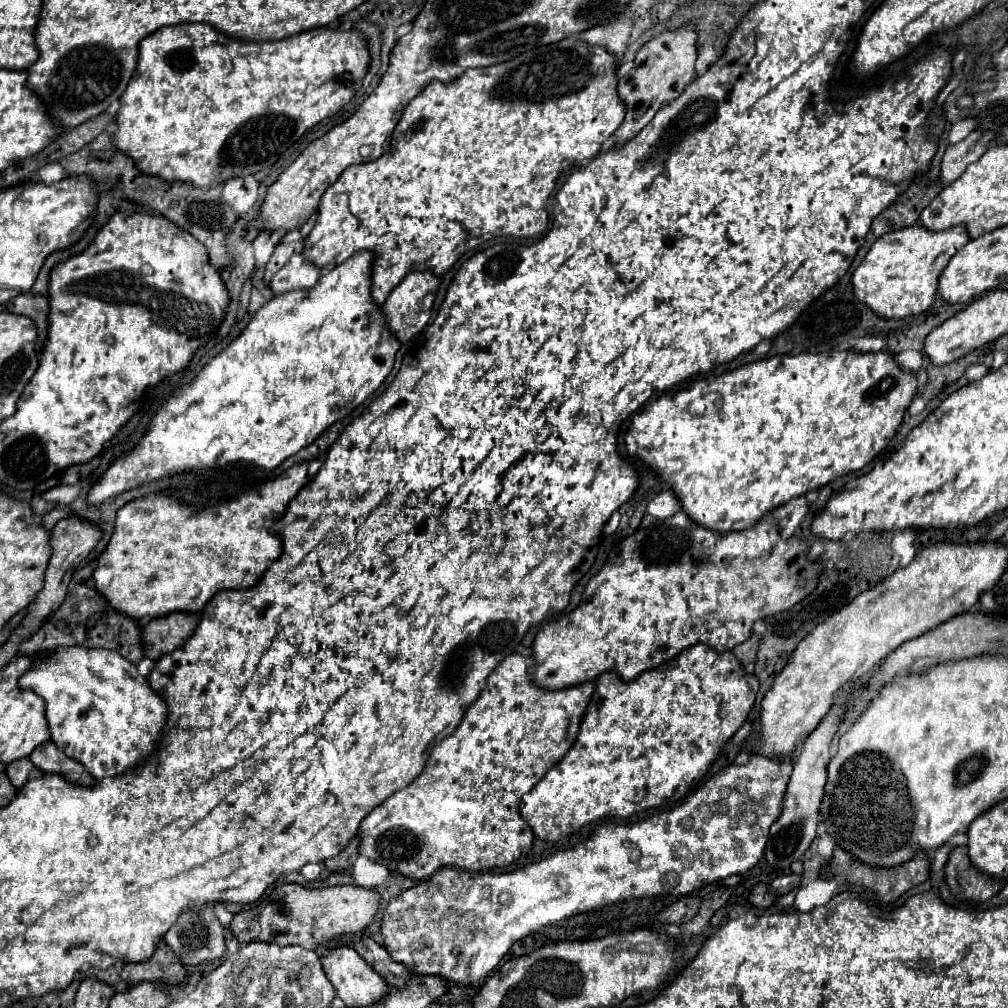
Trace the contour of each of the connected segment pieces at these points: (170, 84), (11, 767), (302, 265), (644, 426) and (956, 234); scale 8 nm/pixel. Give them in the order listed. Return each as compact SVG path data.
M207 24L165 26L165 28L159 28L157 32L149 34L139 46L137 68L133 72L133 78L131 78L127 90L121 96L121 106L115 116L117 130L113 134L113 144L117 150L121 150L123 154L127 154L129 158L135 160L139 172L157 176L159 180L169 182L169 184L181 182L181 184L191 184L195 188L211 188L211 186L227 182L229 178L251 176L251 174L271 168L279 160L279 156L289 146L293 146L309 128L313 128L321 120L337 114L361 88L361 80L367 72L367 66L369 66L367 44L365 44L365 38L355 30L341 32L337 28L313 28L313 30L307 30L307 32L277 40L277 42L237 42L237 40L223 36L221 32L217 32L215 28L211 28Z
M25 758L25 760L15 760L15 762L11 762L11 764L7 764L7 776L9 776L9 780L11 780L11 784L15 786L15 788L21 788L29 778L37 778L37 776L41 776L43 772L41 770L37 770L33 764L31 764L31 760L29 758Z
M295 254L289 264L285 264L269 282L273 294L285 294L291 290L309 290L319 280L319 268L313 268L303 260L301 254Z
M831 350L831 352L823 352L823 354L809 354L809 352L801 352L797 356L771 356L771 358L763 358L757 362L749 362L733 372L715 376L715 378L699 378L693 384L689 384L687 388L675 392L671 398L669 394L661 394L657 396L651 404L647 404L639 414L633 416L629 430L625 432L623 444L625 450L637 450L635 458L639 462L643 462L647 468L651 468L657 476L659 482L669 484L669 488L673 490L673 494L677 496L681 510L699 526L713 530L713 532L739 532L745 530L749 526L753 526L763 514L775 510L777 506L789 502L791 498L803 496L809 490L817 490L829 482L833 482L835 478L847 476L851 472L861 470L863 466L867 466L885 446L887 442L893 438L895 430L899 428L901 420L903 420L903 412L907 410L907 406L911 404L913 396L917 392L917 378L911 372L901 372L901 368L893 362L893 356L887 354L885 350L881 352L855 352L855 350Z
M909 226L883 234L855 268L851 282L853 294L879 318L907 318L925 312L935 300L939 272L969 242L965 228L949 228L945 232L929 232L921 226Z

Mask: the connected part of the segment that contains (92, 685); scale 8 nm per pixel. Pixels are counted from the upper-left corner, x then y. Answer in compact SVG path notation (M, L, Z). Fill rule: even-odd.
M59 646L41 656L21 678L23 690L33 690L45 700L45 714L51 732L51 740L65 752L81 762L91 776L105 778L121 774L123 770L139 764L155 744L165 720L167 704L149 688L145 676L125 660L121 654L107 648L83 648L83 646Z

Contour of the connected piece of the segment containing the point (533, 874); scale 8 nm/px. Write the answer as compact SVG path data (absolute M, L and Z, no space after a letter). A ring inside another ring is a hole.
M753 754L747 764L729 764L719 776L709 778L695 788L685 802L671 812L655 814L629 826L601 824L589 840L571 850L533 862L525 868L505 874L469 874L461 870L441 870L429 880L405 890L393 898L383 916L381 934L385 948L397 962L405 962L415 974L439 974L453 980L471 994L489 972L499 964L503 954L519 938L539 932L547 924L557 924L569 916L601 910L627 898L643 898L655 894L691 894L703 884L713 884L731 874L743 874L753 868L765 850L771 824L781 812L781 800L789 778L779 772L779 762Z

